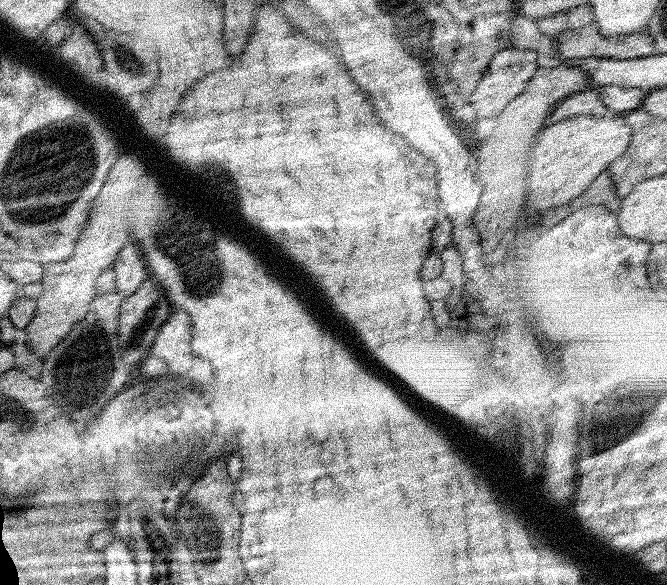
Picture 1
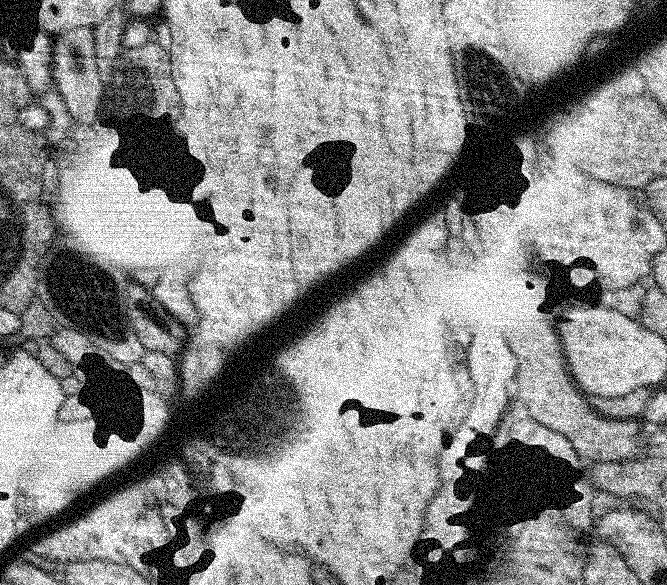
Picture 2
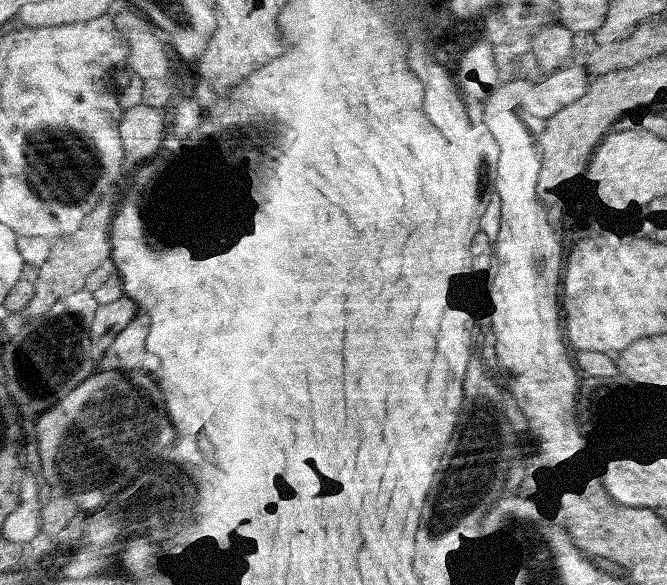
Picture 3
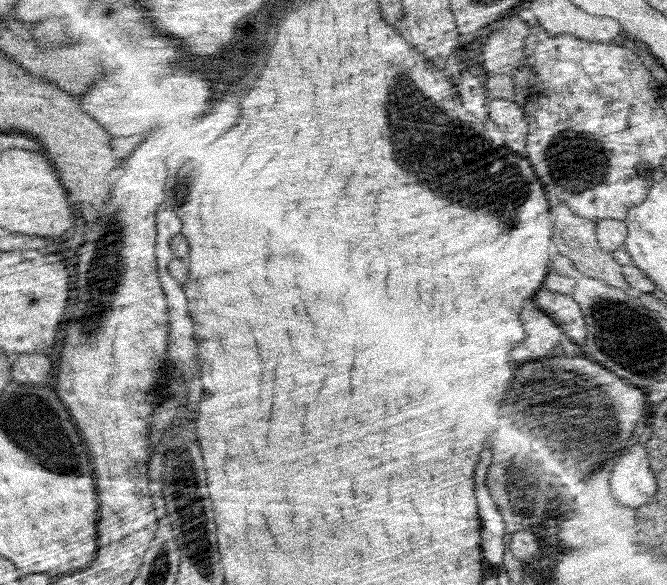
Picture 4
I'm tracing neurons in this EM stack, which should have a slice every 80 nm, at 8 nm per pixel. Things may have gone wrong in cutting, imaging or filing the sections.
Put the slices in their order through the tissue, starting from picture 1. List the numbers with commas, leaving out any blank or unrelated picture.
1, 2, 3, 4

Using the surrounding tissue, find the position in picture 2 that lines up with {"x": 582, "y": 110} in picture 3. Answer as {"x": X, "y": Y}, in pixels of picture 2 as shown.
{"x": 562, "y": 420}

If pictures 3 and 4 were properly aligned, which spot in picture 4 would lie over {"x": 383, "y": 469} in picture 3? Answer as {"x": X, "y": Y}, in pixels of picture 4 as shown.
{"x": 270, "y": 492}

